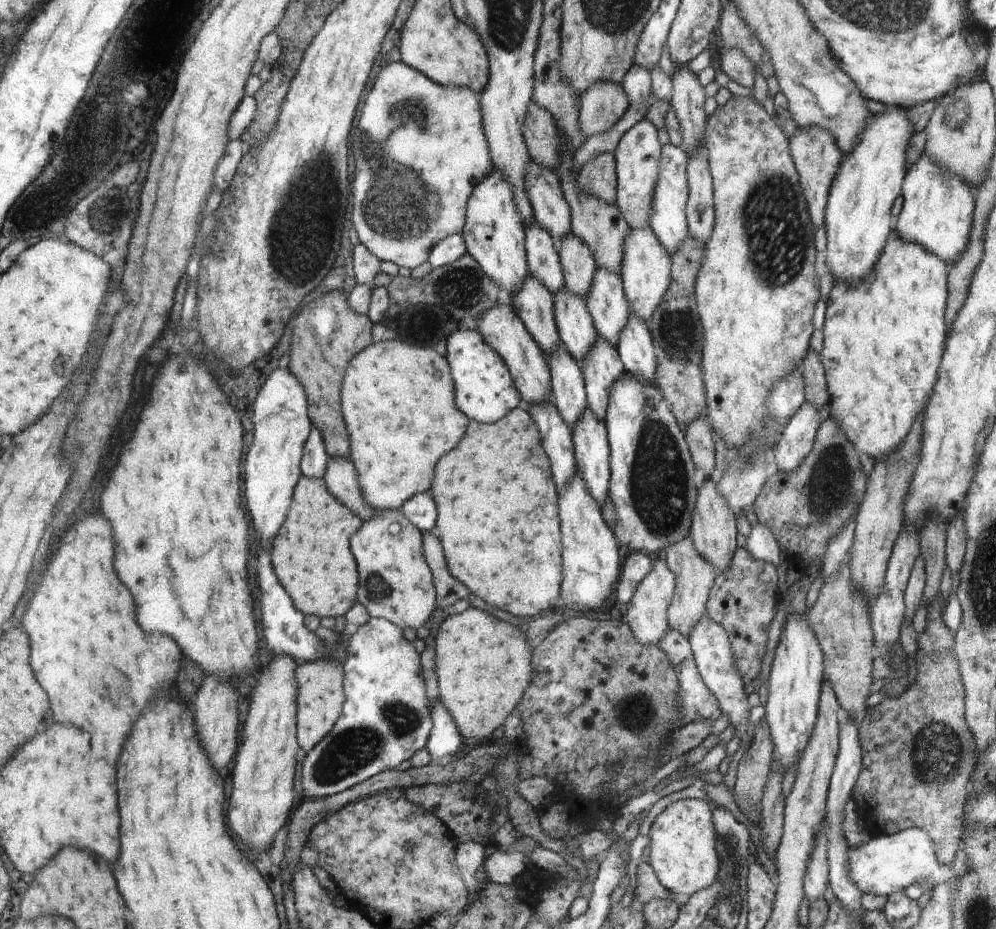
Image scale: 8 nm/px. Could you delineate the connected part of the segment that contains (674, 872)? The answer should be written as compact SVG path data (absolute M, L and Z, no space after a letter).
M678 798L676 802L669 801L665 810L654 818L649 829L650 843L646 847L645 859L668 891L690 896L716 881L721 862L717 854L712 809L712 804L702 799Z

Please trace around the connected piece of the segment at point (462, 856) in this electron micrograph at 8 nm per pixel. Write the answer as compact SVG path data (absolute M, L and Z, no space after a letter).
M466 841L458 845L457 863L460 867L461 877L471 893L479 891L476 887L475 872L479 866L485 864L488 850L488 846L476 841Z

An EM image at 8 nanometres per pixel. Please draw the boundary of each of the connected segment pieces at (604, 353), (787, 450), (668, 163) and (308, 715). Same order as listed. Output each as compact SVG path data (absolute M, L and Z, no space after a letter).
M598 335L597 341L594 341L593 349L584 358L580 367L584 372L588 406L598 414L599 419L604 421L605 414L608 413L609 394L612 392L613 384L621 377L622 373L626 372L625 365L621 361L621 355L616 346Z
M803 402L773 448L772 470L794 470L810 454L819 424L818 409L811 402Z
M672 143L665 144L665 148L662 149L662 158L659 158L658 180L656 180L652 195L649 225L670 256L673 256L676 249L681 248L681 244L689 236L688 160L689 155L682 146L674 146Z
M320 659L307 663L299 662L297 670L299 686L298 697L298 742L308 754L322 738L337 724L344 712L345 689L342 665L331 659Z

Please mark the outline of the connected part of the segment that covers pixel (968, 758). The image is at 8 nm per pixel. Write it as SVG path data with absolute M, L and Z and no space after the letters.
M941 592L927 607L926 627L924 631L918 635L918 647L915 654L916 663L916 679L914 684L909 686L900 696L887 696L879 704L866 709L858 723L859 745L861 748L861 769L856 779L854 788L851 790L851 798L858 804L858 798L862 798L866 802L866 812L872 812L874 822L878 822L878 828L892 828L892 830L884 830L884 832L902 832L904 829L917 828L925 832L935 844L935 856L938 864L952 865L956 852L962 848L963 837L965 836L965 816L964 807L970 796L969 784L972 780L975 766L979 763L980 752L978 752L977 742L974 738L973 731L970 730L968 720L965 718L965 685L961 681L960 663L957 661L956 655L956 638L948 632L946 624L942 622L942 610L946 600L942 598Z

